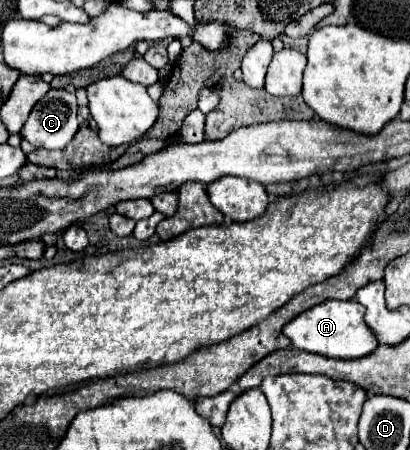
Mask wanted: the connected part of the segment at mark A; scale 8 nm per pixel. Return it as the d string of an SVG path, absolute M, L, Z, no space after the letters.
M352 298L346 302L340 300L326 300L302 314L298 314L292 322L288 322L282 330L290 340L292 346L298 350L306 350L312 354L338 358L338 360L356 360L372 354L378 346L376 336L364 322L364 306Z

